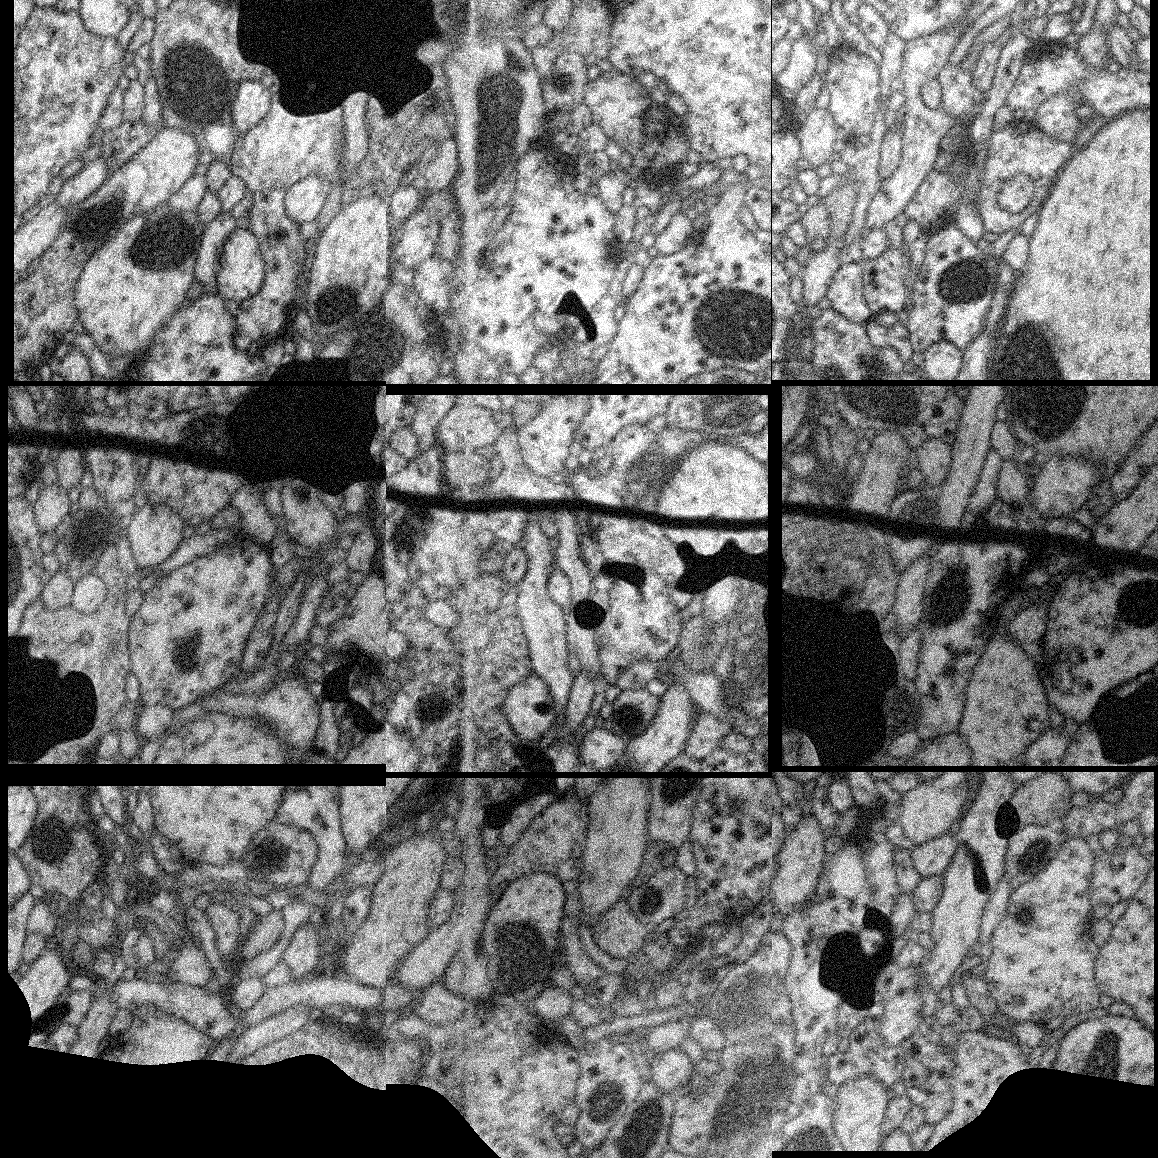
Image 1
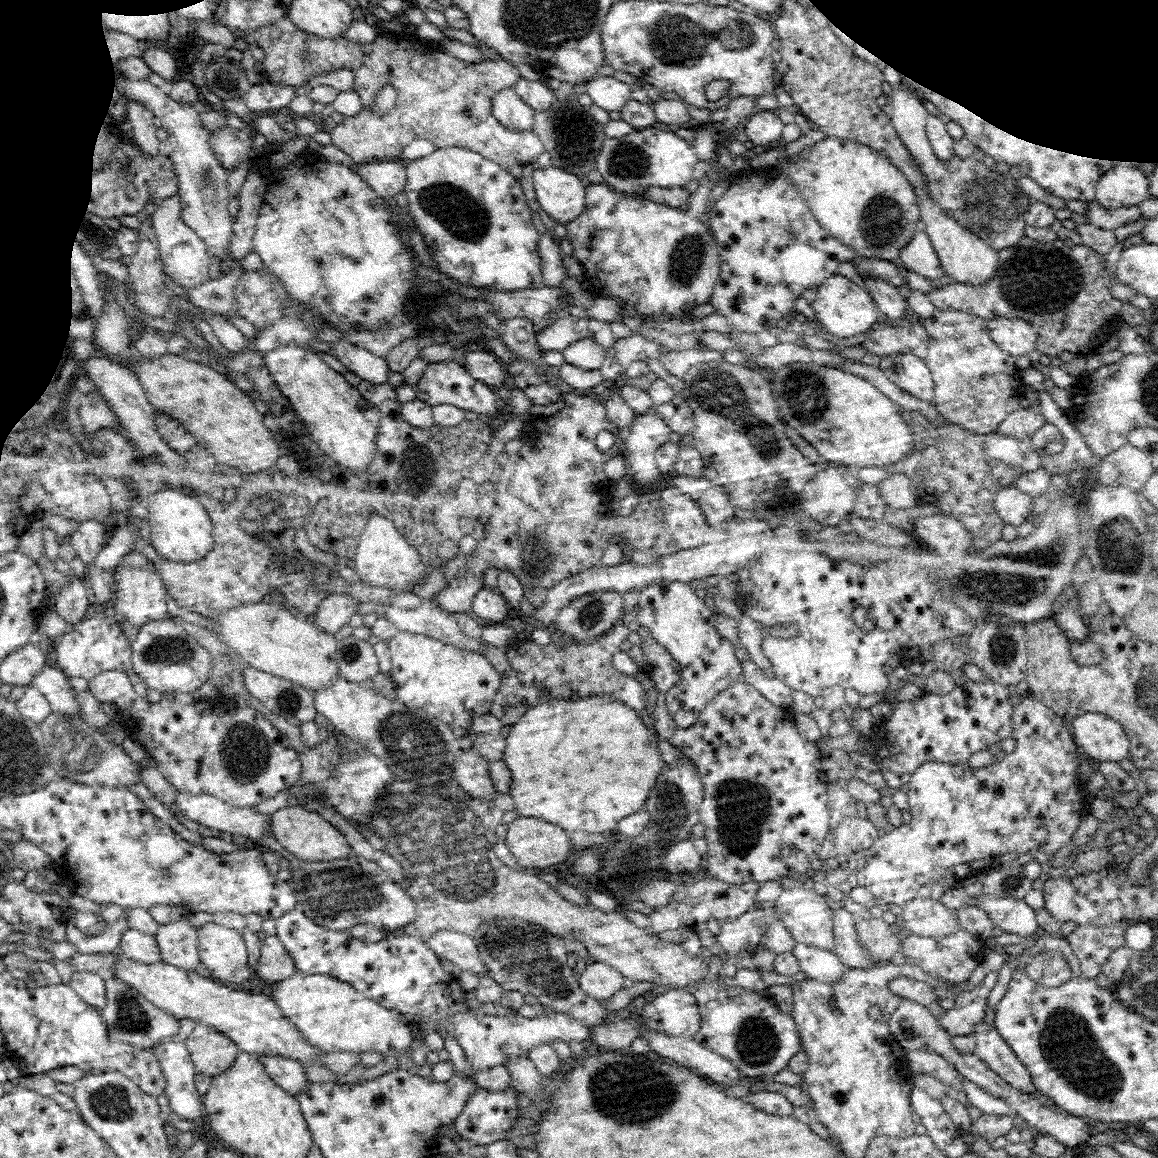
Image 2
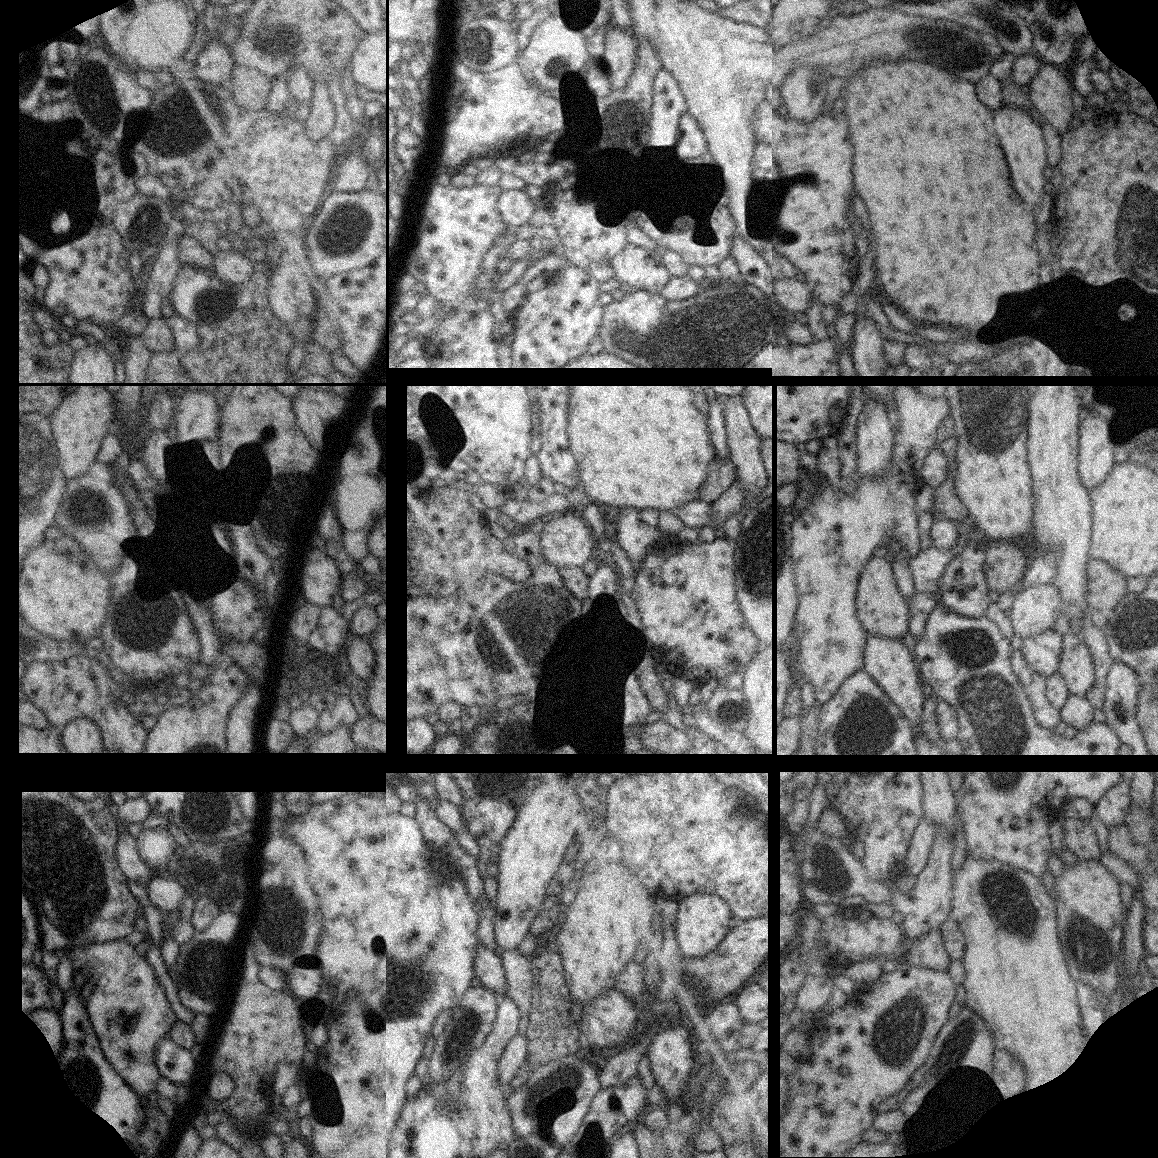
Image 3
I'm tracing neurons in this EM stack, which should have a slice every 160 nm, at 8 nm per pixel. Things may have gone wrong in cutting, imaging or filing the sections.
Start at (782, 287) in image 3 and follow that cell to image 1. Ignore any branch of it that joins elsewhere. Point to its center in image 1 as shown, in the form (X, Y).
(935, 458)

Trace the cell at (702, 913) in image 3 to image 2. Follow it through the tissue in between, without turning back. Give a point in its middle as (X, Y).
(181, 531)

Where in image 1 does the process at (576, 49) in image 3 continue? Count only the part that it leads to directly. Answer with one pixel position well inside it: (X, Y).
(819, 132)

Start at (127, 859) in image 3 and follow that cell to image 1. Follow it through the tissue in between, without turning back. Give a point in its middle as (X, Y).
(52, 505)

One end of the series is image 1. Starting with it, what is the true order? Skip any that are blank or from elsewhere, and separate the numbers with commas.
1, 2, 3

